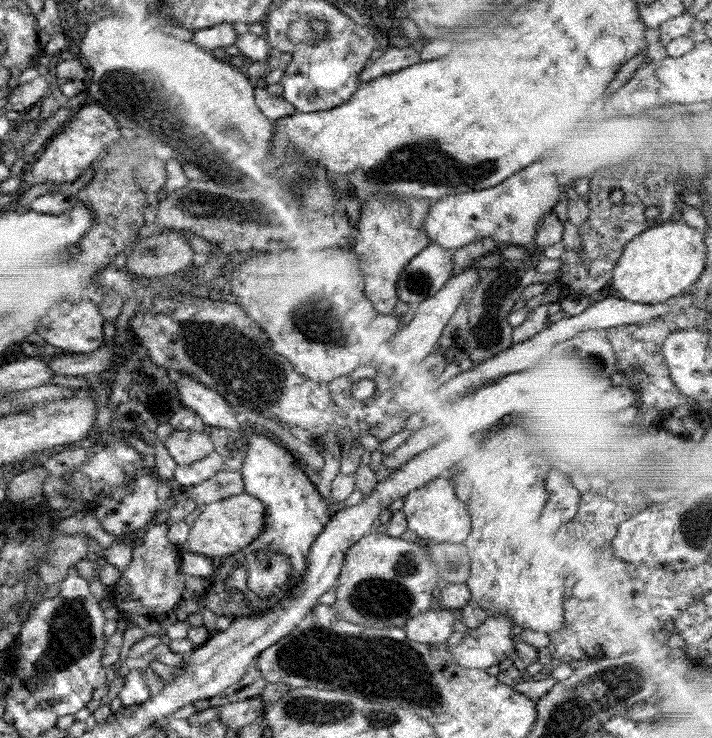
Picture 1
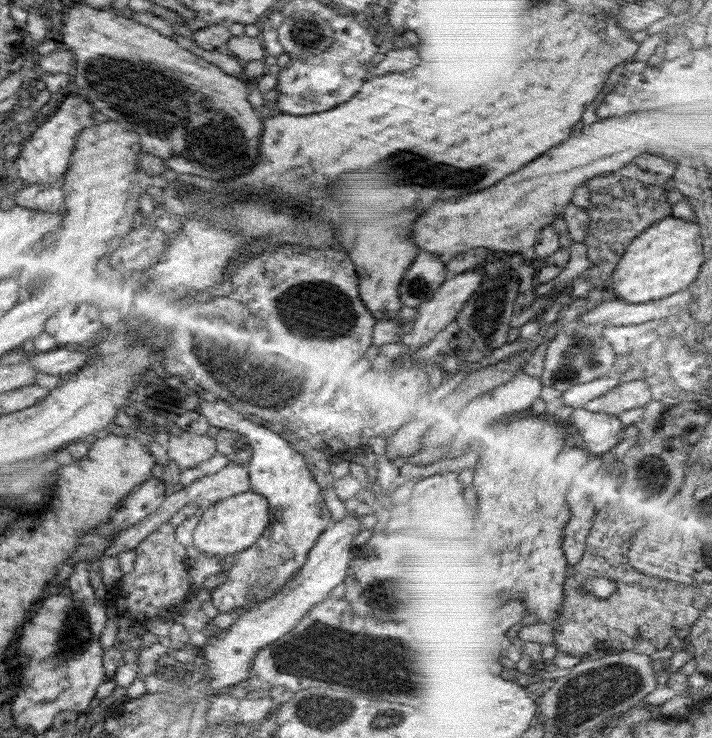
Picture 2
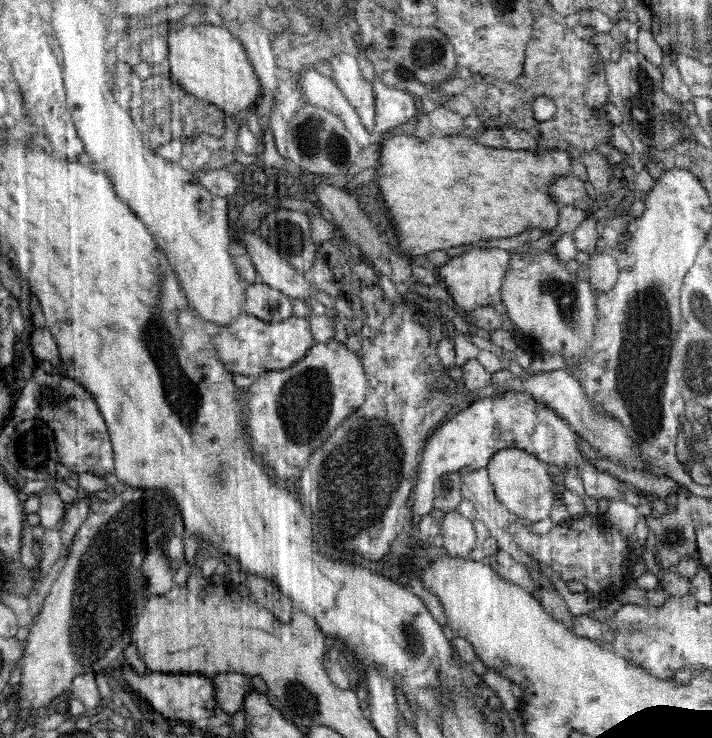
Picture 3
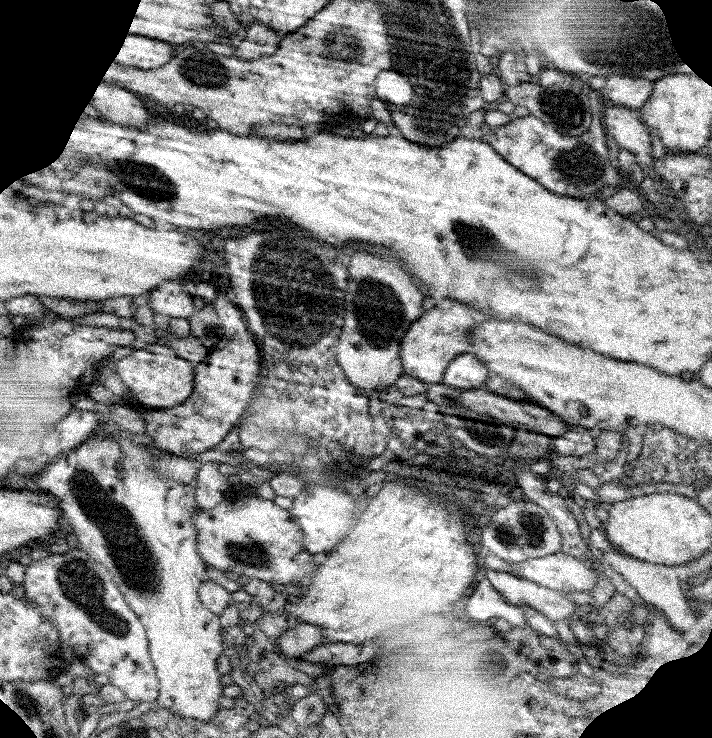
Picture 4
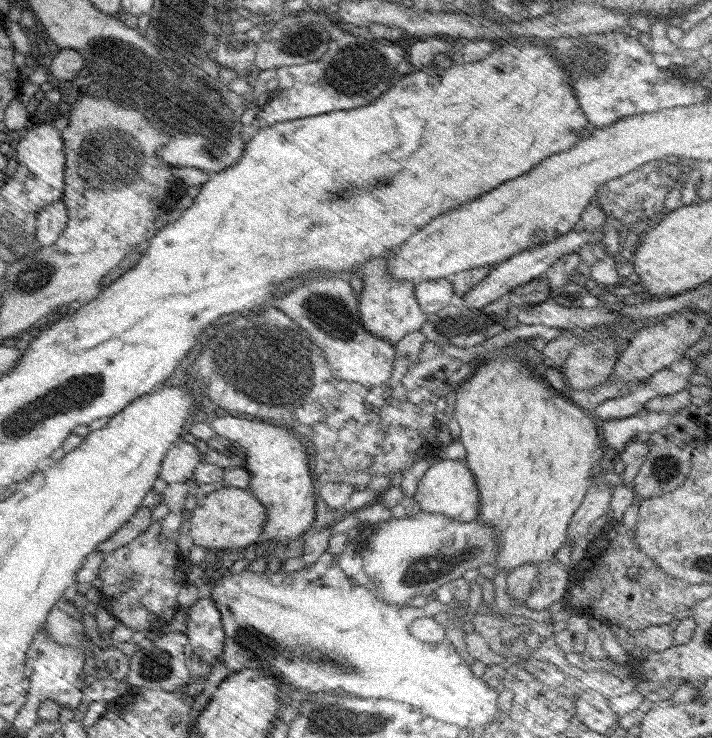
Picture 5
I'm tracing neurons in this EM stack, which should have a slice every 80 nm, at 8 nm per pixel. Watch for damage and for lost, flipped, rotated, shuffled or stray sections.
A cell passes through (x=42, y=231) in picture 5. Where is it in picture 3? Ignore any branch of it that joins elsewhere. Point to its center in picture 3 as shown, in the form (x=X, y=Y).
(x=230, y=687)

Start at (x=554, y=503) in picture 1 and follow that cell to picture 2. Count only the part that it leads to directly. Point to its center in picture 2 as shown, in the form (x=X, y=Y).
(x=575, y=534)

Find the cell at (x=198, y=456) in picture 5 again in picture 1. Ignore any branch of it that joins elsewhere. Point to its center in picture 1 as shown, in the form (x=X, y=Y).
(x=186, y=447)

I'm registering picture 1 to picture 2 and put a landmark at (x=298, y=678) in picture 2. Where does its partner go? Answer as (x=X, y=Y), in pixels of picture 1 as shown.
(x=294, y=680)

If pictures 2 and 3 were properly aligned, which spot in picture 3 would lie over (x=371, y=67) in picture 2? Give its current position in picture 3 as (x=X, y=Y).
(x=57, y=378)

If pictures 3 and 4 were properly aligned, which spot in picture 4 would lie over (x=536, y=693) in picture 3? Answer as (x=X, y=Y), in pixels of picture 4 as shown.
(x=18, y=216)

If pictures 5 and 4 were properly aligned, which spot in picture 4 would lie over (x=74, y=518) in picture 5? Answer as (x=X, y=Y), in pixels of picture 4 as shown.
(x=55, y=264)

